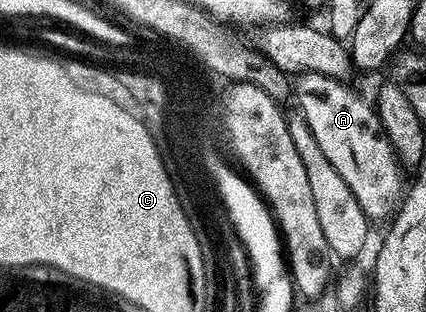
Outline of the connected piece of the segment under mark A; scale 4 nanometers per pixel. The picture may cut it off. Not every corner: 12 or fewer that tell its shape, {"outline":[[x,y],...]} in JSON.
{"outline":[[300,74],[297,110],[368,220],[390,219],[404,167],[346,81]]}

